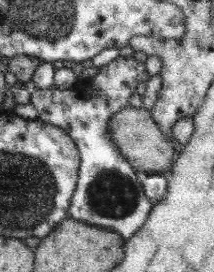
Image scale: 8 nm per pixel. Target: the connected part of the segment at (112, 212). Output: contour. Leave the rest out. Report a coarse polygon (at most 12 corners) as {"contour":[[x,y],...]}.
{"contour":[[118,56],[74,91],[36,88],[36,118],[79,152],[68,217],[123,241],[153,206],[108,132],[144,65]]}

